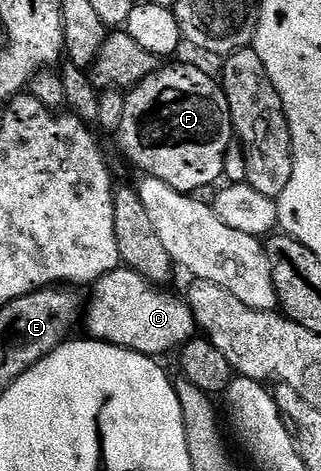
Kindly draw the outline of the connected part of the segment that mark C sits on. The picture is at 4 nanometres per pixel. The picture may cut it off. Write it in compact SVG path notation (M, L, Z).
M121 264L114 272L103 274L96 283L92 299L87 299L86 309L82 314L83 329L88 329L87 337L97 342L108 342L111 346L121 346L127 350L133 350L139 354L144 354L147 358L159 359L160 354L168 354L179 351L181 346L185 346L190 339L197 337L198 327L192 309L188 307L187 301L183 297L175 298L172 294L167 294L164 288L157 288L153 283L145 280L138 272L128 269Z

